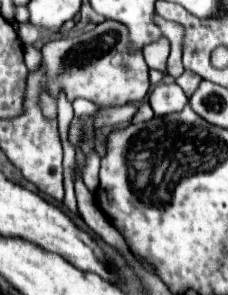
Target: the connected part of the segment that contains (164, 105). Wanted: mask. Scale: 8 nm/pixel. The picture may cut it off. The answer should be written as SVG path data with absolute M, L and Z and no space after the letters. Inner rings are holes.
M162 82L150 92L150 106L156 116L180 112L188 104L188 96L176 82Z

